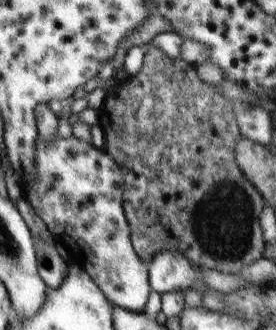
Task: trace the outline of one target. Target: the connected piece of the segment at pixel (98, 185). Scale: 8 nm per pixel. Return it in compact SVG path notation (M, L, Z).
M59 134L47 142L38 135L36 148L36 176L28 183L25 198L55 237L64 237L67 242L80 245L81 256L77 262L99 285L114 307L144 314L148 295L153 289L149 284L148 263L136 253L132 245L131 229L123 207L124 178L122 170L118 169L119 164L110 154L73 135L68 138L65 134Z

